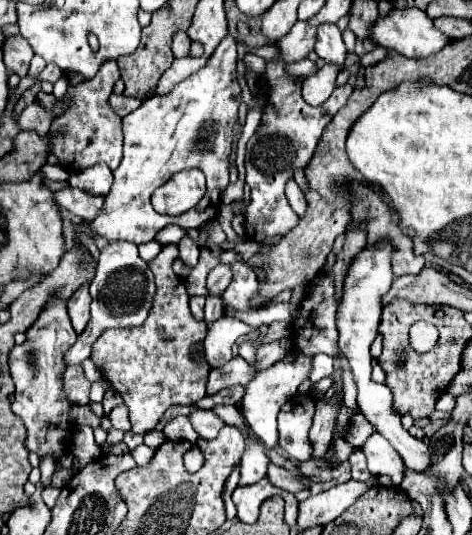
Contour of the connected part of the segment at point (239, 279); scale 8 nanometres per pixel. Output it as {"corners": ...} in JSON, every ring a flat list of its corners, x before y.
{"corners":[[234,262,232,264,234,278,226,292,222,294,224,298,224,308,236,308,236,310,250,310,250,298,258,290,258,280,254,276,254,270,250,270,244,262]]}

